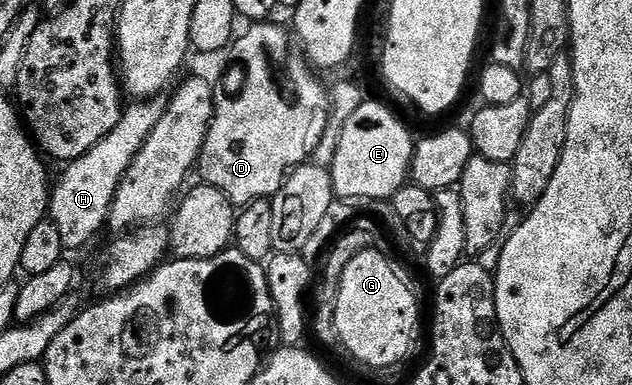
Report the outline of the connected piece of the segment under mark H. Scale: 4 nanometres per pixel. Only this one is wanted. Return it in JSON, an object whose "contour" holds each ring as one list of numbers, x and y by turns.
{"contour":[[162,97,131,104,125,108,118,125,98,145,65,166,67,168,51,190,48,215,52,223,58,226,62,245,67,252,72,253,88,244,100,227,102,229,107,224,108,211,126,169,162,119,166,107,167,100]]}

